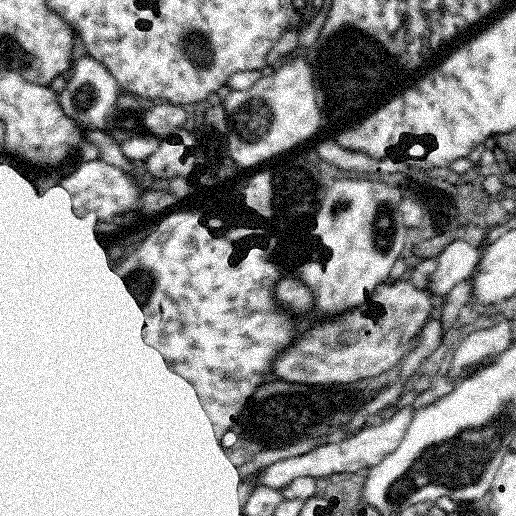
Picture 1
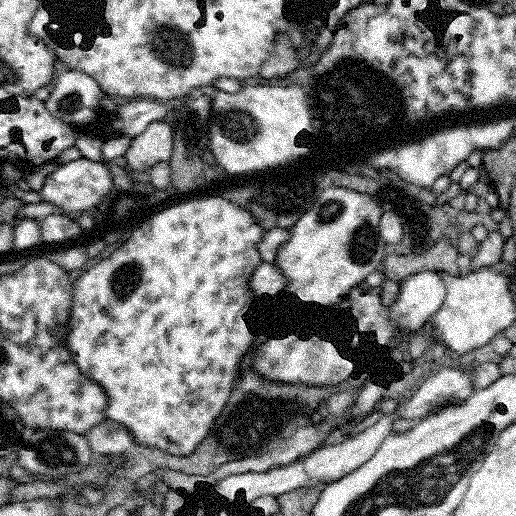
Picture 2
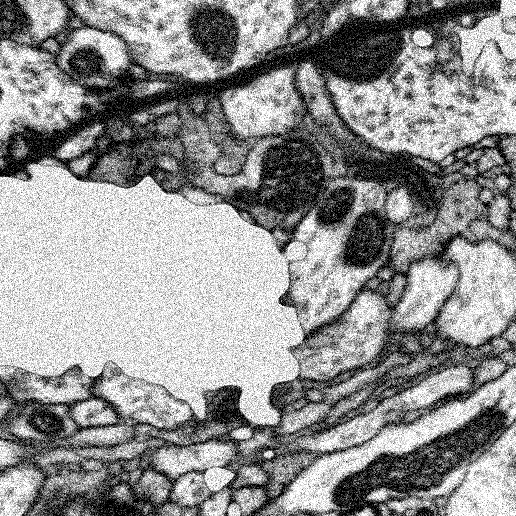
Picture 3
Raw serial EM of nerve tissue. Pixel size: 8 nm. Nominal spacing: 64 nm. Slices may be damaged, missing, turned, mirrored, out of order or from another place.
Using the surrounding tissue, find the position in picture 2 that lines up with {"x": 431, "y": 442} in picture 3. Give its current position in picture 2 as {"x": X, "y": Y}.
{"x": 432, "y": 455}

